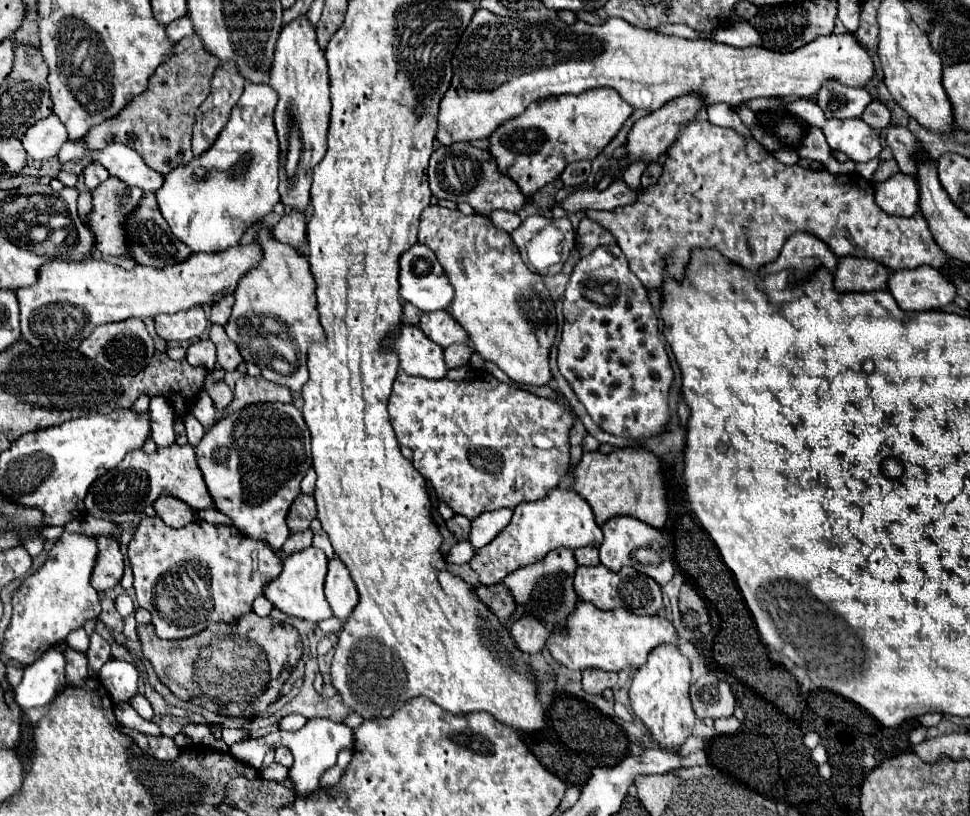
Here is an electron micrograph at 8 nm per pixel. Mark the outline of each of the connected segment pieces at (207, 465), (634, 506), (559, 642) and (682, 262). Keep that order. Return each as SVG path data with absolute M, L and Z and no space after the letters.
M256 403L244 407L240 413L222 417L204 433L196 447L198 467L204 475L204 483L214 501L214 509L226 515L232 525L246 537L256 541L266 541L278 557L282 557L282 545L290 535L286 525L286 513L292 501L300 495L300 481L304 473L312 467L310 453L310 431L304 423L302 413L294 403Z
M624 447L612 451L610 455L602 455L598 451L584 453L580 465L574 469L572 489L588 501L598 525L604 525L608 519L618 515L636 517L658 531L666 525L668 483L662 473L662 461L646 449Z
M578 601L574 613L566 617L566 625L562 629L552 629L546 649L550 655L574 671L584 671L586 667L602 669L602 671L622 671L626 667L638 669L644 665L648 653L660 643L676 645L676 629L674 625L658 615L638 617L630 615L624 609L600 611L588 601Z
M690 121L690 125L684 127L684 131L680 133L680 137L676 139L676 143L670 147L668 151L668 159L664 163L664 173L662 177L658 179L656 185L650 185L642 191L642 197L638 197L638 201L634 201L634 205L626 205L626 207L618 207L618 209L612 209L610 213L606 211L588 211L586 215L590 215L594 221L602 223L618 241L618 247L622 249L622 253L626 255L628 259L628 265L630 265L630 271L642 281L642 285L648 289L648 291L654 291L654 289L660 289L664 285L666 279L674 279L674 281L684 281L686 277L686 269L688 269L688 263L690 263L690 253L692 249L700 247L700 249L716 249L724 255L724 259L728 259L730 263L742 267L742 269L748 269L748 271L758 271L762 265L774 261L778 257L778 253L782 251L782 245L786 243L786 239L790 235L794 235L796 231L806 231L814 237L818 237L820 241L824 241L830 251L836 255L836 257L844 257L844 255L852 255L852 257L864 257L864 259L872 259L872 261L878 261L882 265L886 265L890 271L894 269L916 269L920 265L930 265L934 269L940 269L948 257L942 253L942 249L938 249L938 245L934 243L932 235L930 235L930 229L928 229L928 223L926 219L918 213L914 217L898 217L898 215L888 215L886 211L882 211L876 203L874 203L874 189L872 185L858 173L846 173L846 175L832 175L828 171L818 171L818 169L802 169L798 165L784 165L780 163L764 145L760 145L754 137L744 137L740 133L736 133L734 129L726 129L726 127L718 127L718 125L712 125L710 121Z

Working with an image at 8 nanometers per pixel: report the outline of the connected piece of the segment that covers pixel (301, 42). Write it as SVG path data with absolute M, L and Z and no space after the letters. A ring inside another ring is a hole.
M306 17L294 19L288 23L278 37L274 49L274 61L270 67L270 87L278 91L278 105L274 109L274 123L280 141L280 201L292 211L298 209L306 213L310 203L310 185L312 171L322 161L326 153L326 133L330 123L330 91L328 91L328 69L324 51L316 43L316 31ZM298 127L302 137L302 155L298 163L298 171L294 177L286 175L286 153L288 153L288 135Z

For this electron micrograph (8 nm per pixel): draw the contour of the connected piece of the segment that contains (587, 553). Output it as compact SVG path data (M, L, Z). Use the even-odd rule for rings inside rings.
M582 547L576 551L576 561L578 565L598 565L600 559L598 559L598 549L594 547Z

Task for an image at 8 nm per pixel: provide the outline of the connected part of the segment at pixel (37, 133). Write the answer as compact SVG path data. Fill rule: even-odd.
M50 115L46 119L36 121L20 141L32 159L44 161L52 159L66 139L68 139L66 127L58 121L56 115Z

